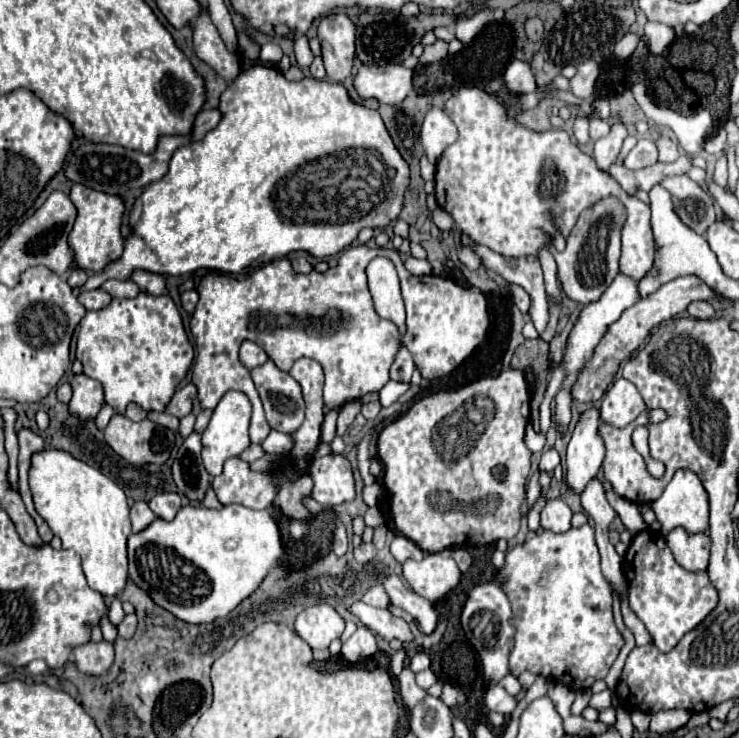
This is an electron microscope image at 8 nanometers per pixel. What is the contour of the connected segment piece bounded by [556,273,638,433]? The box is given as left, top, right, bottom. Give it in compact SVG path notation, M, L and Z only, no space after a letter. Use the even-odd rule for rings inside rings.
M618 273L616 279L612 281L612 285L606 289L606 293L600 297L600 301L598 301L598 303L590 303L590 305L586 305L586 307L582 309L580 319L576 321L576 325L574 325L570 337L568 337L568 349L566 349L566 357L564 357L566 379L564 379L564 383L562 383L560 393L556 395L556 421L558 421L558 429L560 429L562 433L566 433L566 425L568 425L568 421L570 421L570 401L572 401L570 389L572 389L572 385L574 385L574 379L578 377L578 371L584 367L584 361L592 355L592 351L594 351L594 347L598 345L600 337L604 335L606 327L608 327L610 323L614 323L614 321L622 315L622 311L628 309L628 307L632 307L636 301L638 301L636 283L634 283L630 277Z

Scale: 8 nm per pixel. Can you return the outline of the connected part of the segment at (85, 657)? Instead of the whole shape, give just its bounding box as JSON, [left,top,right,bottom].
[72,641,114,677]

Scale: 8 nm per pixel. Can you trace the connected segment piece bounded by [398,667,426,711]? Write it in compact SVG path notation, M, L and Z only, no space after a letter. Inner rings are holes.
M406 667L398 679L398 687L400 687L400 695L402 695L402 703L408 711L412 711L412 707L422 701L426 697L426 691L420 689L414 681L414 673Z

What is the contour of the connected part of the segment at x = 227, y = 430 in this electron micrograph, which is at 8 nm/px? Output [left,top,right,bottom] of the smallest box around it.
[202,391,252,477]

